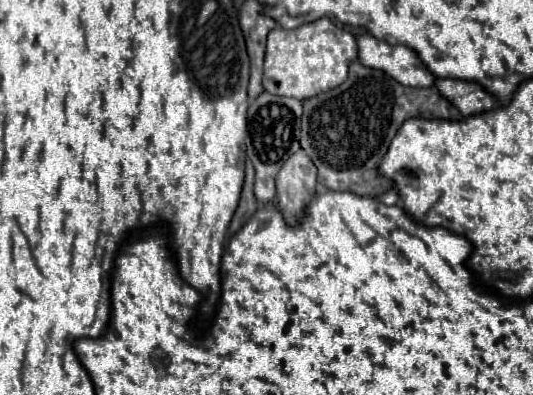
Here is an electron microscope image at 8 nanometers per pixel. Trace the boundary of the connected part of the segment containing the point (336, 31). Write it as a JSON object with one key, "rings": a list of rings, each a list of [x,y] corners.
{"rings":[[[327,17],[299,25],[291,31],[275,27],[267,35],[263,87],[271,95],[295,97],[299,101],[309,99],[343,83],[343,79],[347,79],[349,65],[357,59],[357,53],[357,39],[351,33],[335,27]]]}

